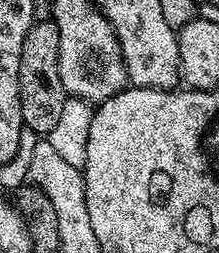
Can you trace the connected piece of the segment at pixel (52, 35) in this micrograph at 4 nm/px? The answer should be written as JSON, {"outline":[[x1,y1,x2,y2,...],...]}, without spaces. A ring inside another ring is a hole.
{"outline":[[53,20,36,21,29,28,29,36,25,36,25,44,21,44,21,72,19,87,21,88,21,116,24,127,35,136,45,136,53,132,57,119,61,116,61,108,65,108,68,95,61,84,61,72,57,72,57,52,59,51,59,33]]}

